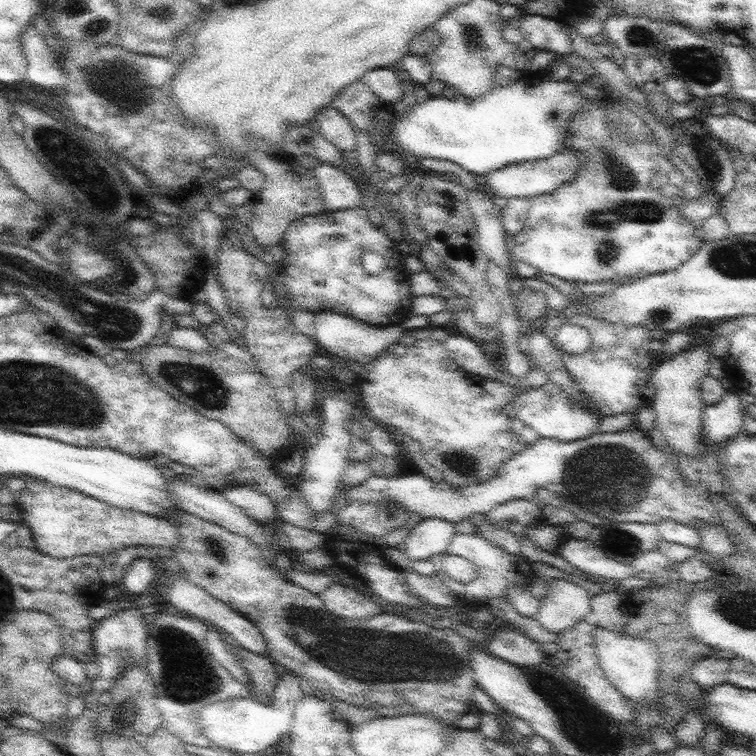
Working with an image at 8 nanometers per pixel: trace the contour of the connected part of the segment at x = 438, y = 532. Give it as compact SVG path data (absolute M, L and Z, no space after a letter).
M446 519L415 520L405 538L405 555L412 562L416 562L432 559L436 554L446 552L457 533L454 528L455 524Z

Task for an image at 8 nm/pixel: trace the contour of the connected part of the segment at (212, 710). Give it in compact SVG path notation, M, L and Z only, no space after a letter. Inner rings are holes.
M283 671L275 688L274 702L265 705L254 693L246 698L232 697L208 704L200 711L200 726L214 747L232 750L240 754L261 754L272 746L278 746L292 728L296 705L306 695L308 688L295 672Z

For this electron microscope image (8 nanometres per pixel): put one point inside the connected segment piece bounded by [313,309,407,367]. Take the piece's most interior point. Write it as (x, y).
(346, 337)

